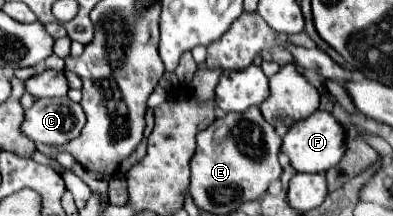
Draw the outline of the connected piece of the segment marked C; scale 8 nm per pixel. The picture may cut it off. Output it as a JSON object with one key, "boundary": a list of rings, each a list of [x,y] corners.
{"boundary":[[[68,97],[38,99],[24,111],[20,131],[34,143],[64,145],[80,135],[86,123],[80,103],[72,103]]]}

